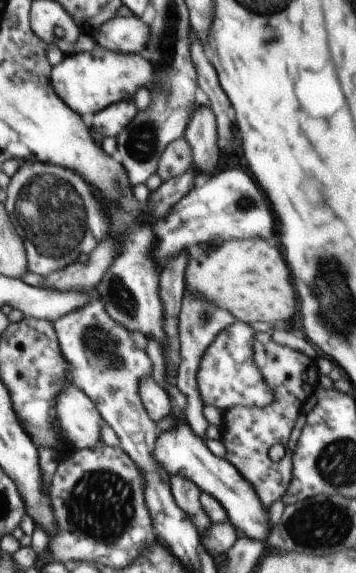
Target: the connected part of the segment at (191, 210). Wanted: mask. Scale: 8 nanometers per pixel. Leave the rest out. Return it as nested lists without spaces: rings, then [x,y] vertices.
[[[230,169],[202,178],[180,201],[174,204],[166,219],[154,221],[158,233],[158,261],[166,261],[182,249],[208,241],[272,239],[275,217],[268,196],[246,171]]]

